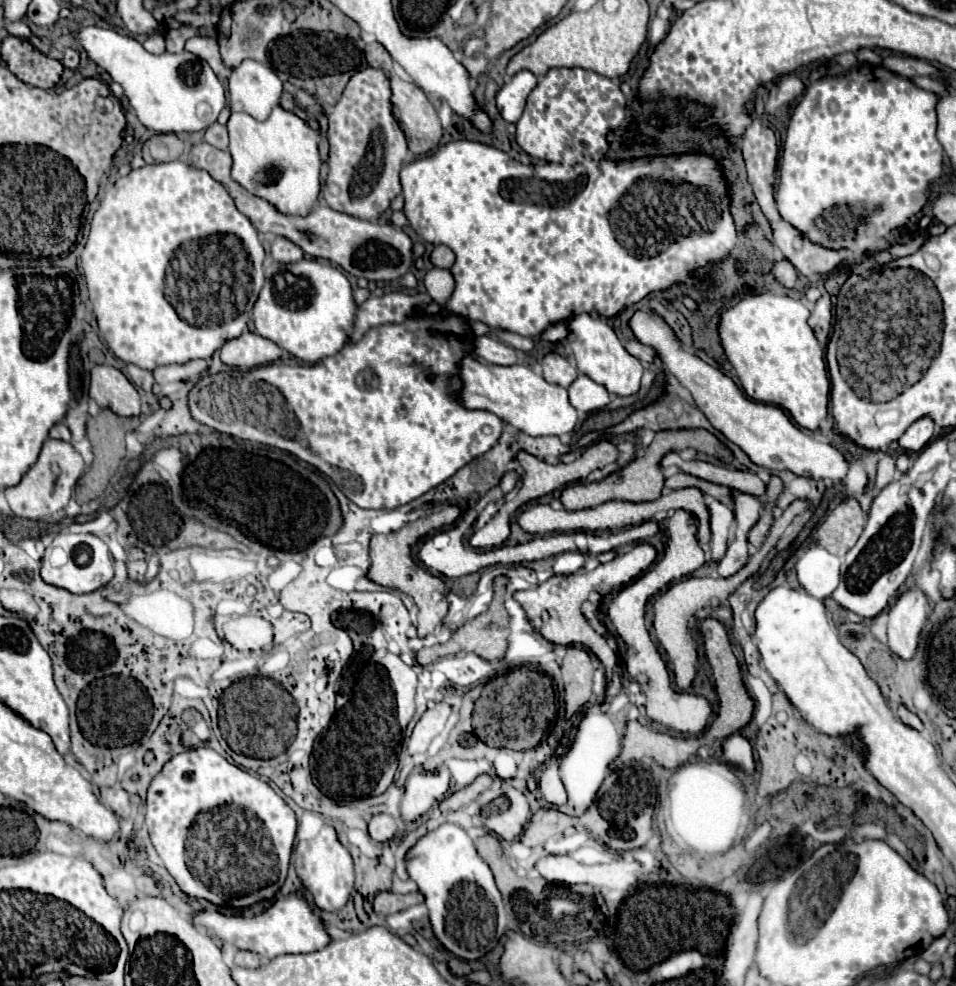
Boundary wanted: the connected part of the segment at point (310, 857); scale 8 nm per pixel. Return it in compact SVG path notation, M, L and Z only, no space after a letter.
M326 825L320 831L320 835L312 841L300 841L294 849L294 865L296 865L298 875L302 877L308 893L312 893L316 907L320 907L324 911L338 911L348 903L352 885L354 885L354 867L352 867L350 853L338 841L336 831L332 827Z

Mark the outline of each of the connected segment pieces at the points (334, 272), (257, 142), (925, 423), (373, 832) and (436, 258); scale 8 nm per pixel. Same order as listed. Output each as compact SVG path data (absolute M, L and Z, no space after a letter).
M302 259L292 265L270 263L264 273L266 283L252 311L256 333L306 363L336 355L352 333L356 313L352 287L342 271L324 261Z
M274 107L266 121L256 121L248 113L232 113L228 119L230 153L234 159L232 179L252 195L270 201L288 215L306 215L320 193L318 133L300 117L282 107Z
M918 419L918 423L912 423L906 429L898 445L906 453L920 453L932 441L932 435L934 435L934 423L930 419Z
M384 815L372 817L372 821L368 823L368 833L376 841L388 841L388 839L392 839L394 833L396 833L394 819L392 817L384 817Z
M436 245L434 251L430 253L430 261L434 263L434 267L450 269L452 263L454 263L454 253L452 253L452 249L446 247L446 245Z

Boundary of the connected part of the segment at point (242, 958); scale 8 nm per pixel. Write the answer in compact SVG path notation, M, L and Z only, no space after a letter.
M238 951L236 953L236 965L246 967L246 969L258 969L260 967L260 957L250 953L250 951Z

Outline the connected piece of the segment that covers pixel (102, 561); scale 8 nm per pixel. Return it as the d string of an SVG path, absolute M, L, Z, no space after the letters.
M56 535L54 541L46 547L42 557L42 579L50 585L62 587L70 593L92 593L110 583L114 577L112 555L108 545L96 535Z

